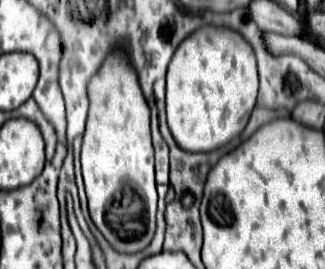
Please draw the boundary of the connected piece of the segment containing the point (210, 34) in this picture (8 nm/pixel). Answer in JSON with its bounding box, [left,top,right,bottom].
[167,27,257,153]

